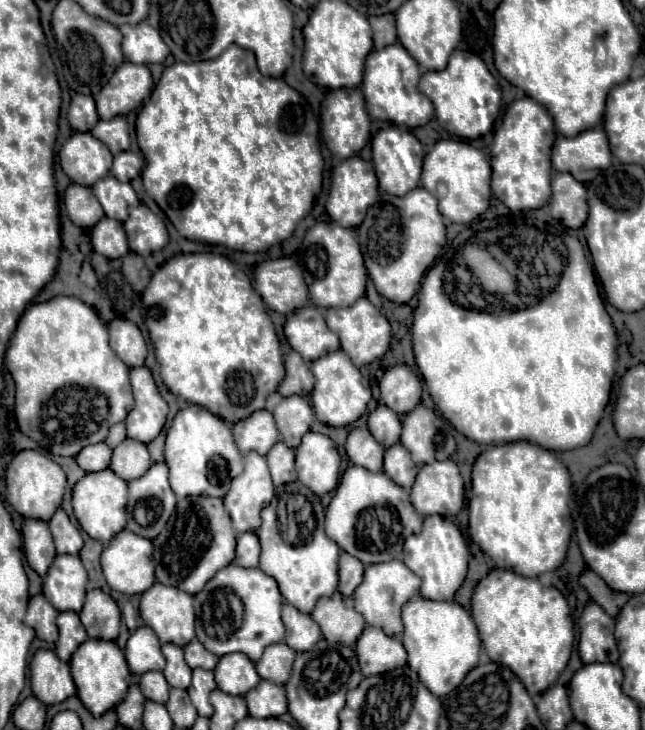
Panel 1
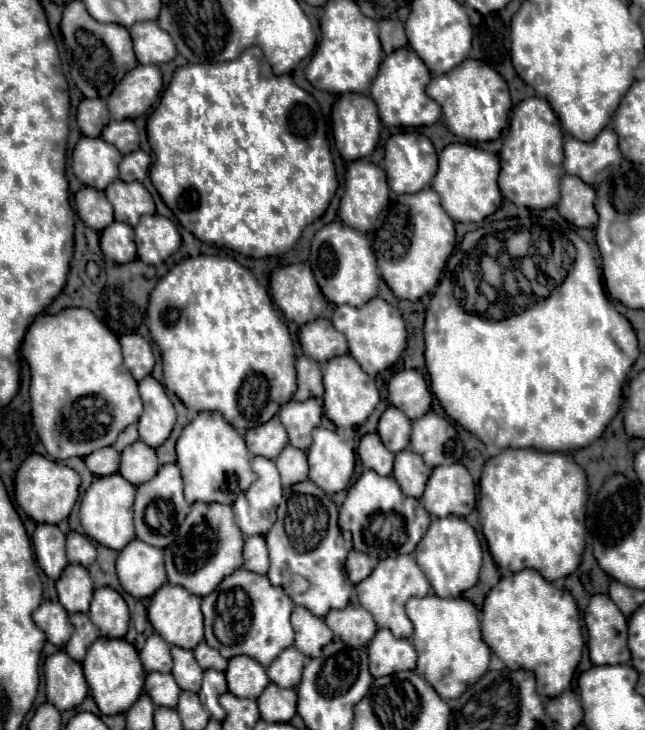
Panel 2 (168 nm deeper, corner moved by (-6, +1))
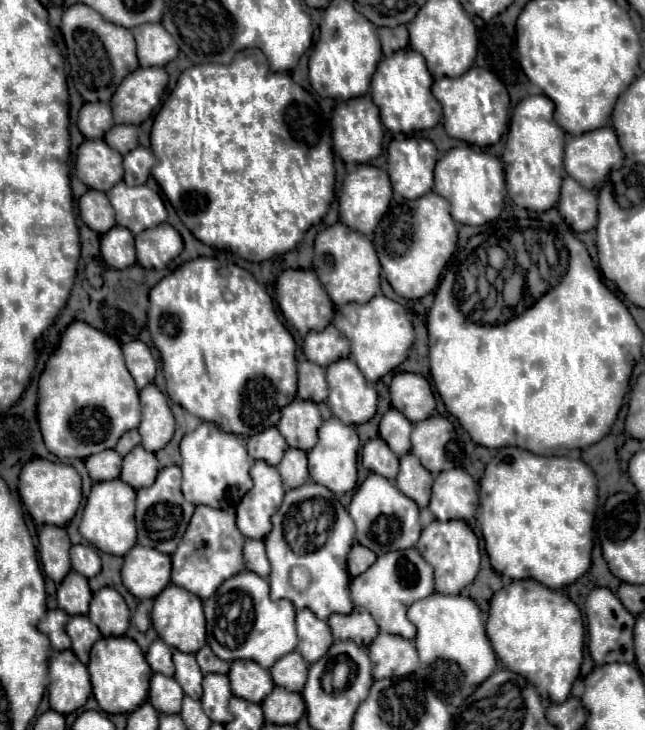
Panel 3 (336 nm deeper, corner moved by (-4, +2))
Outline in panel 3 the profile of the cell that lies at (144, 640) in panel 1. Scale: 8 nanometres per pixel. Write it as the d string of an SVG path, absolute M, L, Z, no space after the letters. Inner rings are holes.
M160 638L150 646L146 654L148 664L152 666L154 672L160 672L164 676L174 676L174 664L172 664L172 648L162 642Z

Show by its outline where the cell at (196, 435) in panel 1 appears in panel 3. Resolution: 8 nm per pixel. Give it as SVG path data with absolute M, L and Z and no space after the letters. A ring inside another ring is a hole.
M202 422L194 432L186 434L180 444L182 454L182 494L186 500L190 500L194 506L204 504L212 508L230 508L236 506L242 496L252 488L250 468L254 460L250 460L244 438L230 436L220 432L214 424Z

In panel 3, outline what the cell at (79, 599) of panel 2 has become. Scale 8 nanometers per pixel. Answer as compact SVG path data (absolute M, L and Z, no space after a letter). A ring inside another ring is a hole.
M72 570L70 576L66 576L66 580L62 580L62 584L58 586L58 608L68 616L88 614L90 600L92 592L88 588L88 580Z

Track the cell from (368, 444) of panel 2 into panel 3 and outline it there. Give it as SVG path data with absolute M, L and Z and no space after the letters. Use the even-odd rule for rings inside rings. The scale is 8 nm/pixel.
M372 438L364 444L362 464L380 476L386 476L388 480L394 480L398 474L398 456L382 438Z

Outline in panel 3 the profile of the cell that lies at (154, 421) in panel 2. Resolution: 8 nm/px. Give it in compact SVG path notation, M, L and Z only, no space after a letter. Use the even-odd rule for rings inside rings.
M154 384L140 392L140 406L142 422L138 432L142 436L142 446L150 452L158 452L170 442L174 434L174 414L166 396Z

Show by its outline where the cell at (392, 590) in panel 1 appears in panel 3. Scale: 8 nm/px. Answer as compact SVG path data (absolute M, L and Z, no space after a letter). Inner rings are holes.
M406 548L402 552L386 552L362 574L352 578L350 596L356 606L366 608L374 620L378 620L380 632L398 634L412 640L416 636L416 626L406 618L406 610L420 598L434 592L434 570L416 548Z

